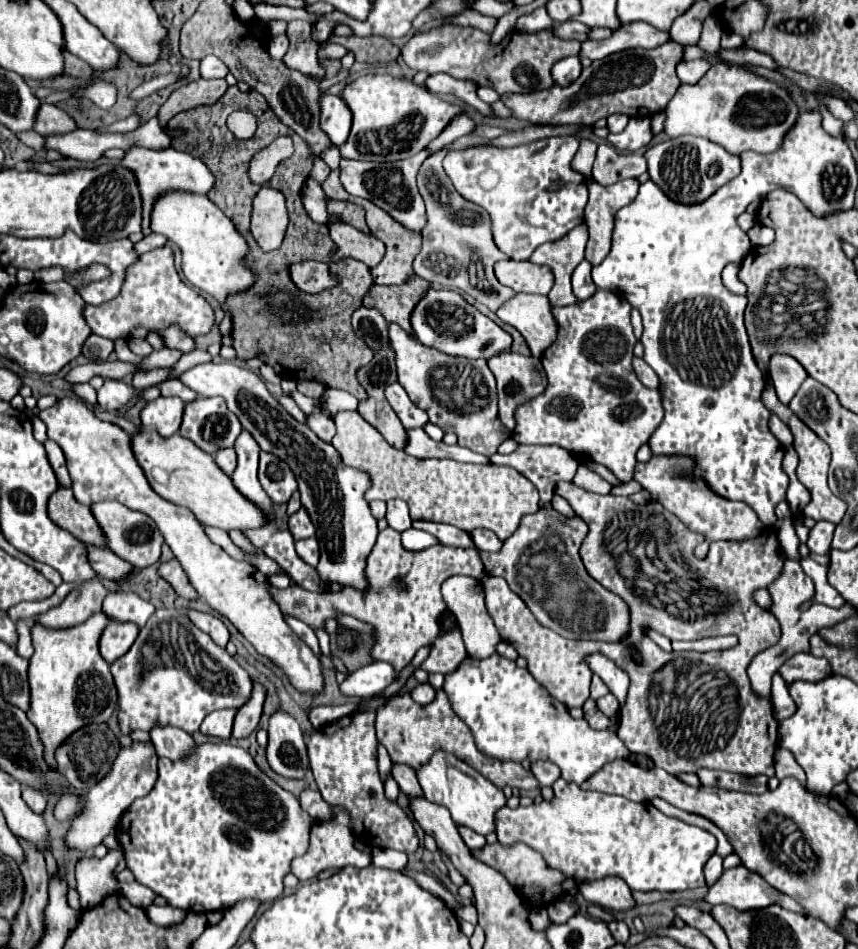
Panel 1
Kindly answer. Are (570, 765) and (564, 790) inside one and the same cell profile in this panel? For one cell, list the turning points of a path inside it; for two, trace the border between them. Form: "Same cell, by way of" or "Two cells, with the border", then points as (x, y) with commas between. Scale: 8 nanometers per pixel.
Two cells, with the border (562, 778), (566, 779), (567, 781), (572, 781), (573, 783), (576, 783), (577, 785), (581, 786)

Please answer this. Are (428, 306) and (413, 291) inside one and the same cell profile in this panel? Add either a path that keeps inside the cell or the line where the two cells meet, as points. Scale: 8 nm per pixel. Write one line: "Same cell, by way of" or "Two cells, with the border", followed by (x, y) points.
Two cells, with the border (414, 336), (413, 326), (411, 325), (413, 309), (415, 309), (416, 304), (423, 299), (423, 295), (431, 288)

